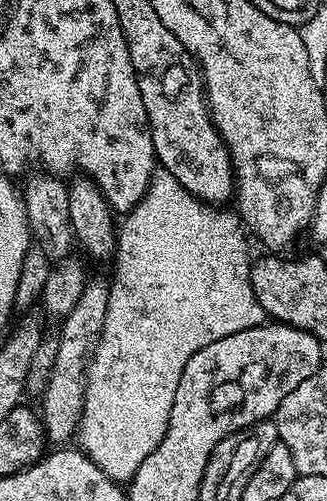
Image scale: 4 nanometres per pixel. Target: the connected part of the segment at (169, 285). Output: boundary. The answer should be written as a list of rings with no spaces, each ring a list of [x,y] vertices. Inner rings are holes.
[[[160,169],[153,175],[143,201],[127,212],[128,232],[125,235],[123,232],[118,239],[114,256],[116,280],[110,283],[104,332],[100,334],[94,358],[88,365],[84,408],[78,428],[79,450],[117,480],[132,479],[138,465],[158,449],[168,428],[174,393],[178,393],[178,381],[182,381],[186,361],[190,361],[198,349],[206,349],[206,345],[214,345],[222,341],[222,337],[230,337],[230,333],[242,333],[242,329],[261,327],[266,322],[256,297],[224,297],[224,291],[218,291],[222,287],[218,287],[216,281],[204,281],[204,273],[218,273],[214,263],[212,269],[202,267],[200,271],[198,263],[208,265],[212,257],[226,253],[224,243],[220,247],[220,241],[216,239],[241,239],[246,234],[239,214],[224,210],[228,209],[217,209],[195,199],[178,185],[169,171]]]

